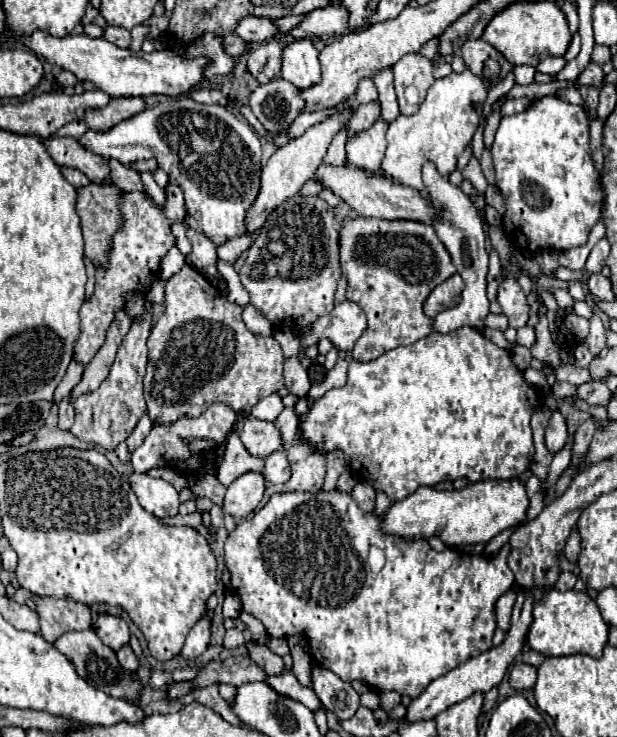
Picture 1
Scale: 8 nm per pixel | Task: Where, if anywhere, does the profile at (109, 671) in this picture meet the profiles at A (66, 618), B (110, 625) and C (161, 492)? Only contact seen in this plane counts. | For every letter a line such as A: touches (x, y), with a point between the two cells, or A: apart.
A: touches (71, 630)
B: touches (102, 641)
C: apart

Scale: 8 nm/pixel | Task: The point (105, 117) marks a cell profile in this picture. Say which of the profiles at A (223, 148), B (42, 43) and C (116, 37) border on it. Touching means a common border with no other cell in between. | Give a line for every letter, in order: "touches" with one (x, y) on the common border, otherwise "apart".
A: touches (117, 123)
B: touches (127, 97)
C: apart

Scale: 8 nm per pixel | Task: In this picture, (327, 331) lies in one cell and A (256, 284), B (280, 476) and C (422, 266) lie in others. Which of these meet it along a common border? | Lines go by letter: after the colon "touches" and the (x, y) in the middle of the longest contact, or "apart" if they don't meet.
A: touches (318, 317)
B: apart
C: touches (366, 320)

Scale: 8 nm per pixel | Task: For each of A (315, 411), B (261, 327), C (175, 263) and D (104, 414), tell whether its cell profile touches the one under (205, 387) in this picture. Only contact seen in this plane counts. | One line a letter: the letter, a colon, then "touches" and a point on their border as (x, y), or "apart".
A: apart
B: touches (250, 329)
C: touches (174, 273)
D: touches (145, 369)

